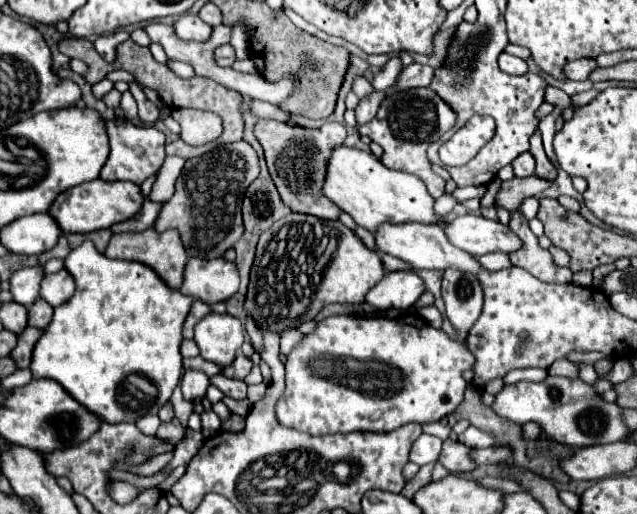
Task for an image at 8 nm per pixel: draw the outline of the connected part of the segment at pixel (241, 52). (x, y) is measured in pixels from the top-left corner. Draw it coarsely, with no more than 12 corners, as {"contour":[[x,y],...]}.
{"contour":[[232,26],[230,44],[236,58],[248,58],[246,54],[246,28]]}

